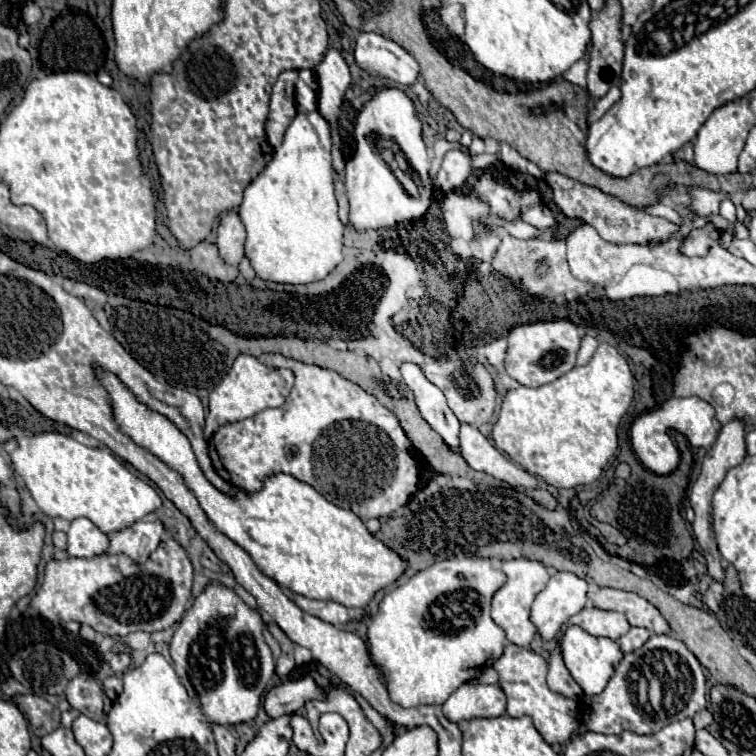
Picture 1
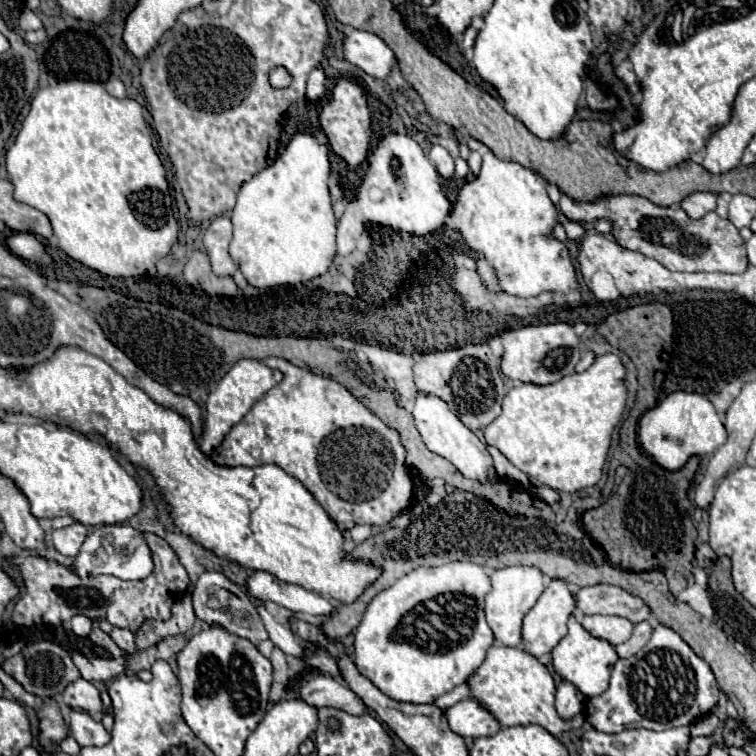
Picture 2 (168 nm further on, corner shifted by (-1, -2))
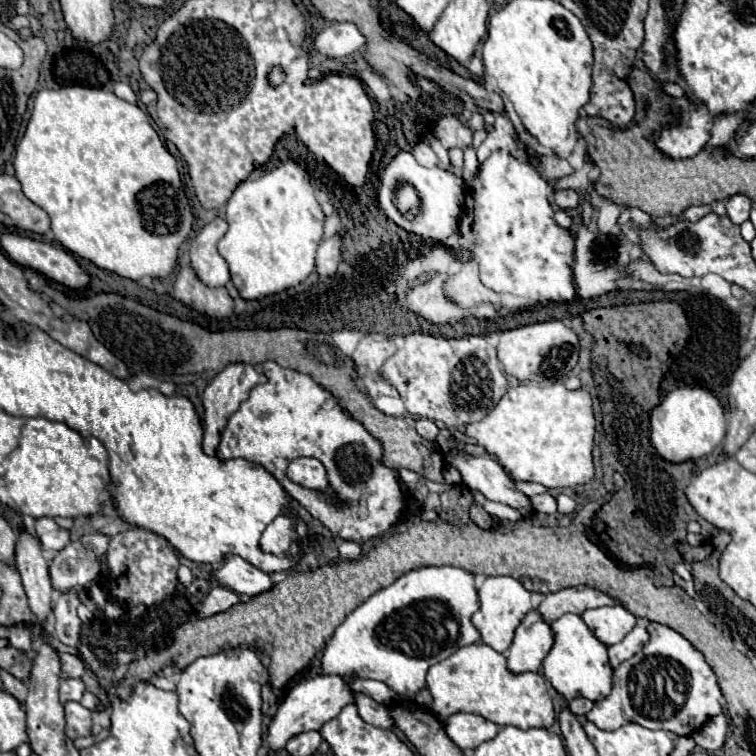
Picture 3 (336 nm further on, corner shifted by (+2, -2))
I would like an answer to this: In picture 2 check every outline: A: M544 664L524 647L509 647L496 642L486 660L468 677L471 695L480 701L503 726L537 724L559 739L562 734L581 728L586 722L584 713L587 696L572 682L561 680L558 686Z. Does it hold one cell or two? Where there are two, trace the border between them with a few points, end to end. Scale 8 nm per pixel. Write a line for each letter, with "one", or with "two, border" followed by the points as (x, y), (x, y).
A: two, border (555, 686), (554, 707), (561, 716), (565, 718), (572, 717), (579, 711), (583, 712)

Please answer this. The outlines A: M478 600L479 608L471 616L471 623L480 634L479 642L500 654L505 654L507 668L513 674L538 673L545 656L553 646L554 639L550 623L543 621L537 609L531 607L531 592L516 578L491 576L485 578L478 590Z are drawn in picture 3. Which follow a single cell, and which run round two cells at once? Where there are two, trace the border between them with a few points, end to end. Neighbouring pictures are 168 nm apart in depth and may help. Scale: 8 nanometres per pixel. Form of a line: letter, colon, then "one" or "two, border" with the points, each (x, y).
A: two, border (532, 609), (516, 626), (511, 643), (505, 653)

